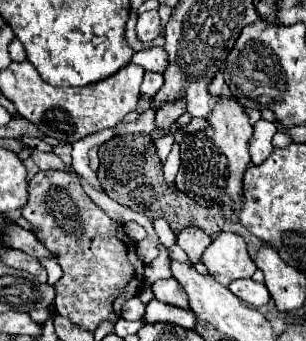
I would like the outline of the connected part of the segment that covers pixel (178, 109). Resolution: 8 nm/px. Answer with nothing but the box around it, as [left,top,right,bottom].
[153,96,187,138]

